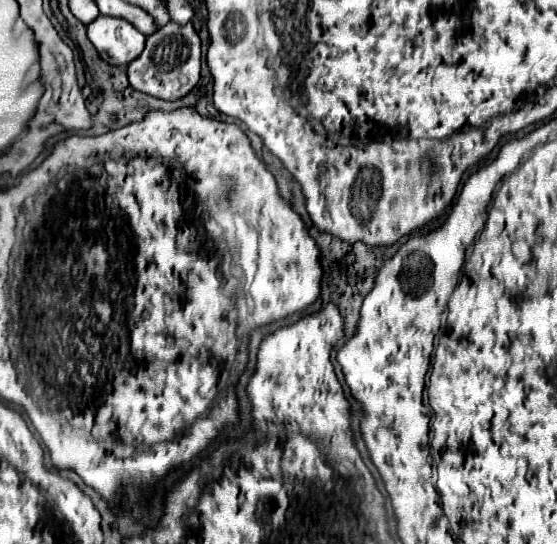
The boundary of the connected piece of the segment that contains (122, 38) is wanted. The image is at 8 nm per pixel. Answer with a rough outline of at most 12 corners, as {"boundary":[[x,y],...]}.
{"boundary":[[97,16],[87,36],[105,62],[125,66],[145,46],[129,22]]}

